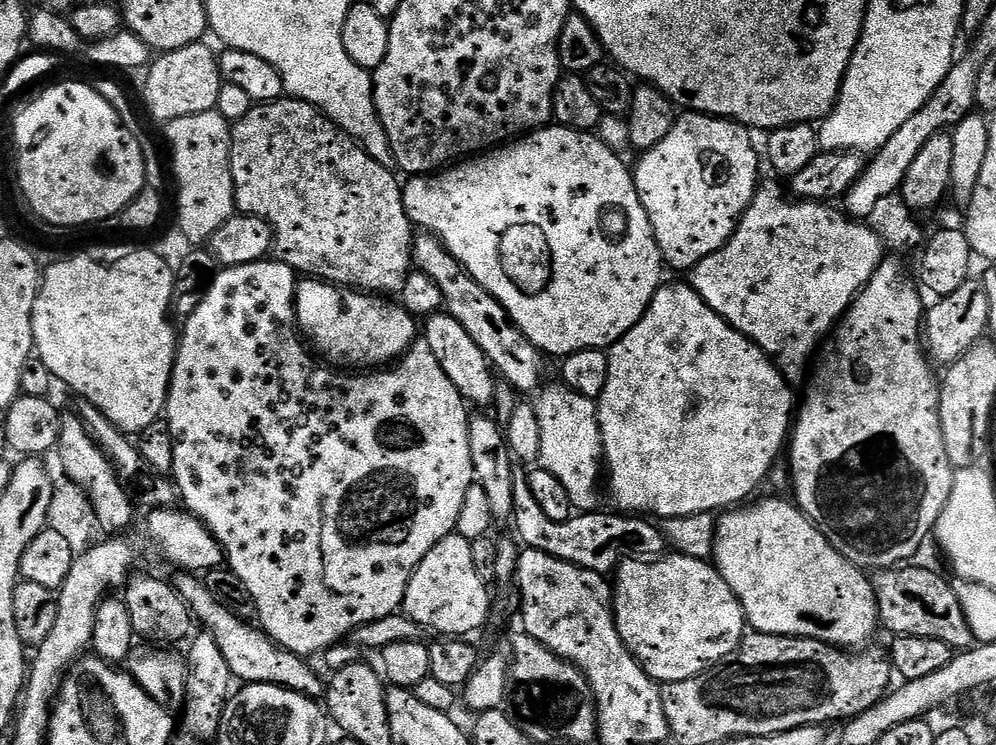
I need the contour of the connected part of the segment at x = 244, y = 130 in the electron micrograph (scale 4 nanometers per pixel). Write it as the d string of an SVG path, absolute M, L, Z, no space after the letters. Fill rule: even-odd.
M281 98L270 104L256 104L246 114L246 118L235 121L232 129L232 181L236 187L236 207L243 215L257 216L272 227L273 241L271 255L290 266L298 274L308 278L323 280L330 284L338 284L353 290L369 294L396 294L403 288L412 263L412 242L414 225L404 209L404 193L401 181L396 181L397 173L391 168L382 166L370 154L365 152L351 136L340 129L335 122L329 120L312 104L304 100Z

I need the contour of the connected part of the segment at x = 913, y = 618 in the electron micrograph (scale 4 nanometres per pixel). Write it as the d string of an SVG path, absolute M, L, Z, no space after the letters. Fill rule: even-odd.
M897 566L895 568L885 568L877 571L871 577L872 589L878 602L880 611L880 624L888 627L892 631L893 637L917 636L918 638L930 638L938 642L946 642L946 646L953 650L963 650L971 648L974 639L970 626L967 625L966 615L963 614L959 606L958 597L954 594L951 583L944 581L936 572L931 572L928 568L908 568L912 566Z

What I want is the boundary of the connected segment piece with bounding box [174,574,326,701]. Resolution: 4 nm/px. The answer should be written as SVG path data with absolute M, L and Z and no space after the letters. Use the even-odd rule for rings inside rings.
M199 575L177 576L180 577L174 581L175 592L184 600L193 617L199 623L200 620L204 623L203 629L211 633L218 642L218 648L222 650L222 656L226 658L226 666L230 666L233 678L244 684L277 684L301 692L303 696L309 696L315 701L325 695L325 681L320 681L319 674L308 665L311 663L305 657L286 650L281 644L275 644L255 623L247 624L242 617L235 616L226 605L219 604L215 594L200 581L203 579Z

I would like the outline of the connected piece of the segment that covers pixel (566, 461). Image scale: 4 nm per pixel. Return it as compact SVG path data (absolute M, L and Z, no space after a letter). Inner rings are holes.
M555 382L547 388L541 387L534 396L534 407L538 414L538 427L542 433L542 450L539 467L545 468L570 494L570 502L577 513L595 512L601 507L602 465L604 443L600 419L596 413L597 401L574 394L562 382Z

